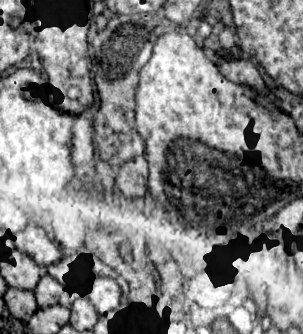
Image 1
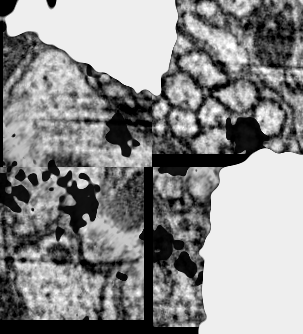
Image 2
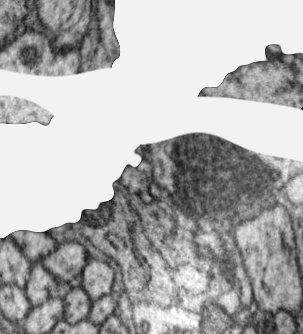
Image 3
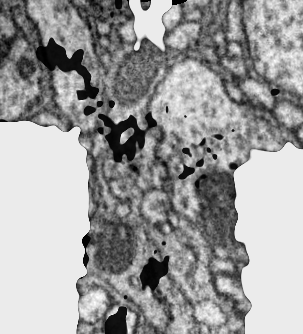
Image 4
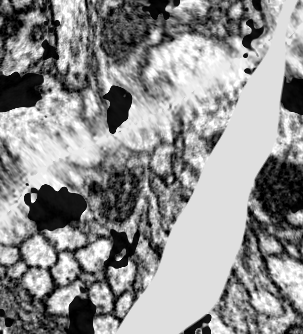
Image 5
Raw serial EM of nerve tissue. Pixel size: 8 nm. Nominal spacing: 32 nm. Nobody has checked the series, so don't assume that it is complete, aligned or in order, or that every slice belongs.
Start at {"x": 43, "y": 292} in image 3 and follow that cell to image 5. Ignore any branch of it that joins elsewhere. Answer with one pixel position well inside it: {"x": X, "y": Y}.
{"x": 66, "y": 270}

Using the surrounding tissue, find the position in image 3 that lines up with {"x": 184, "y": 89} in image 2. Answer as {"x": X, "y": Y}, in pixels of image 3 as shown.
{"x": 9, "y": 262}

